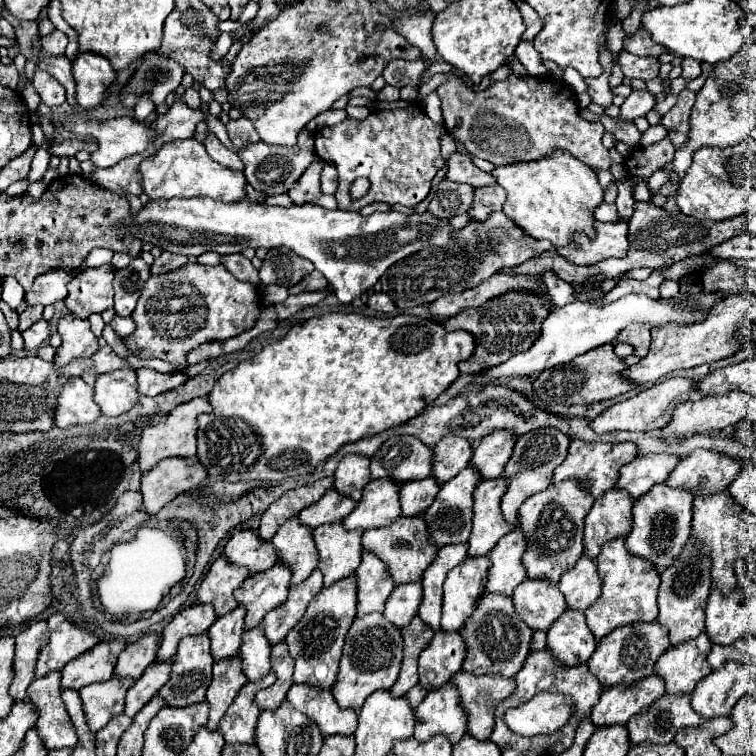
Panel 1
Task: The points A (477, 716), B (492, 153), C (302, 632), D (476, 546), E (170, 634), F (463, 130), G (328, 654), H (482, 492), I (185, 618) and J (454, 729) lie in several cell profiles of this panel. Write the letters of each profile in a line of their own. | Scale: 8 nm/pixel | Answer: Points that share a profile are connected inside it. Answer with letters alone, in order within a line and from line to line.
A
B F
C G
D H
E I
J

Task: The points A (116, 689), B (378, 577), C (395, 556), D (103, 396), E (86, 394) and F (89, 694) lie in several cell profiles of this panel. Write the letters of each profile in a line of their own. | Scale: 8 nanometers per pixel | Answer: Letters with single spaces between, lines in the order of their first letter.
A F
B
C
D
E

